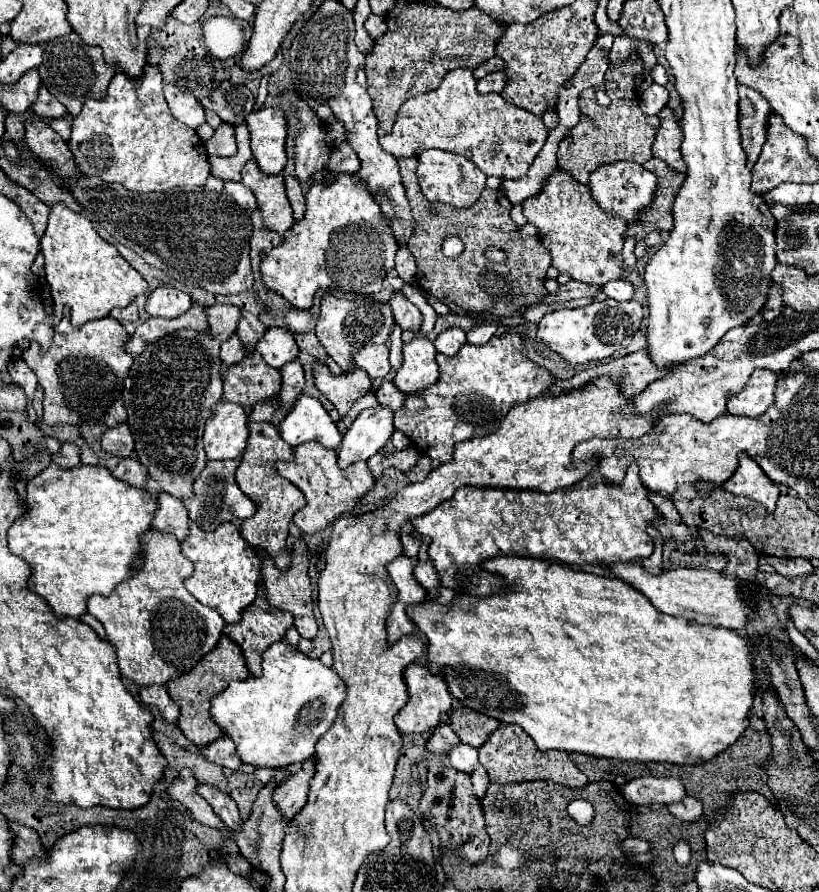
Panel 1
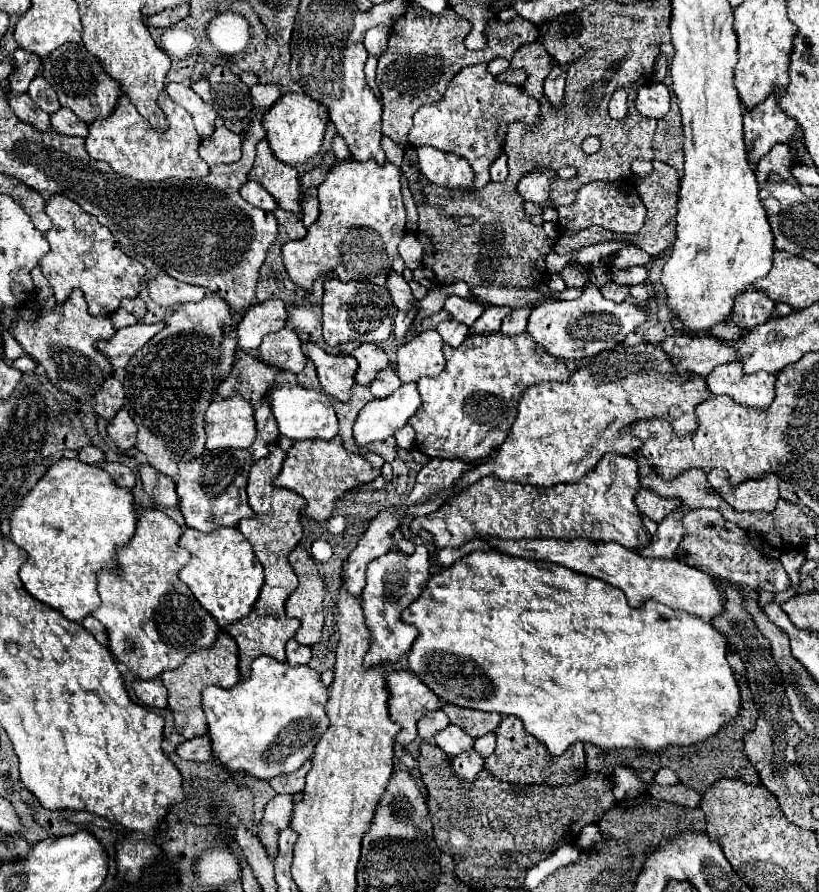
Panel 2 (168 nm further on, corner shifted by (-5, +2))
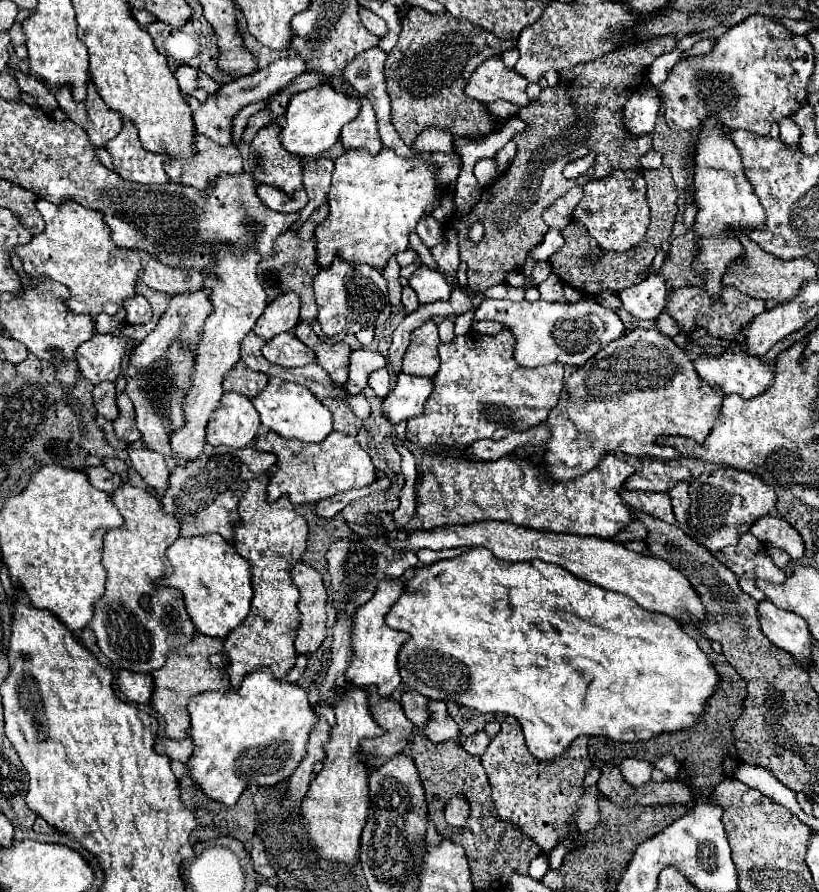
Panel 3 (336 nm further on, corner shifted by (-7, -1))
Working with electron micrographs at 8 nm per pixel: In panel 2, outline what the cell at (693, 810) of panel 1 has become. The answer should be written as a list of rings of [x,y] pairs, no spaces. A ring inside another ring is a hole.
[[[675,783],[675,785],[669,785],[669,787],[653,785],[649,789],[649,795],[653,795],[655,799],[669,799],[669,803],[677,803],[677,805],[688,809],[699,807],[701,802],[701,796],[683,783]]]

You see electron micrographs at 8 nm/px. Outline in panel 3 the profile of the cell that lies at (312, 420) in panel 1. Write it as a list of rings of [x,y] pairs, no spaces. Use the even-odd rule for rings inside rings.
[[[269,378],[267,388],[253,398],[253,406],[261,416],[261,424],[287,440],[297,438],[301,442],[323,442],[333,432],[331,412],[305,386],[281,378]]]

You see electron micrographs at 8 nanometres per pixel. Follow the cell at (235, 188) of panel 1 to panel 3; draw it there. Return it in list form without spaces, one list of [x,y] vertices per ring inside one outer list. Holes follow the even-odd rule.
[[[259,184],[257,186],[257,196],[267,208],[271,208],[275,212],[299,212],[307,204],[307,192],[303,188],[297,190],[293,200],[291,200],[285,194],[281,194],[279,188],[273,188],[273,186],[267,186],[267,184]]]

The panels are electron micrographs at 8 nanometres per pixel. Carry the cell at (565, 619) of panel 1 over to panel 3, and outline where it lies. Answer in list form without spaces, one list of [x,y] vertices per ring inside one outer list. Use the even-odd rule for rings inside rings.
[[[473,548],[453,560],[441,560],[431,566],[415,568],[403,596],[399,598],[399,602],[395,602],[385,622],[387,626],[395,630],[403,630],[411,634],[411,638],[399,652],[399,672],[401,672],[403,684],[407,684],[411,690],[417,690],[431,700],[457,702],[461,706],[467,706],[479,712],[493,712],[493,714],[501,712],[501,714],[515,716],[521,722],[529,752],[539,760],[561,758],[563,750],[581,734],[605,736],[619,742],[639,742],[639,740],[651,740],[665,732],[679,732],[685,728],[693,728],[703,716],[707,700],[715,694],[721,682],[719,672],[711,664],[709,656],[697,646],[697,642],[689,634],[685,634],[685,630],[681,628],[677,620],[667,618],[665,614],[647,612],[639,604],[635,604],[631,598],[619,592],[611,592],[601,586],[595,586],[591,582],[585,582],[561,566],[547,564],[541,560],[507,562],[507,560],[495,558],[487,548]]]

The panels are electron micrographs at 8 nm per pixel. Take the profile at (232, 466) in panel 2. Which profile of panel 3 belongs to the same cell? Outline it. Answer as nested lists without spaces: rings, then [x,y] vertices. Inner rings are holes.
[[[207,444],[207,450],[199,458],[171,472],[167,494],[161,500],[163,510],[179,520],[183,538],[219,532],[223,538],[231,540],[235,534],[233,528],[241,520],[237,504],[245,494],[247,482],[263,472],[269,472],[275,462],[275,454],[263,452],[255,444],[241,450],[227,446],[213,448]]]

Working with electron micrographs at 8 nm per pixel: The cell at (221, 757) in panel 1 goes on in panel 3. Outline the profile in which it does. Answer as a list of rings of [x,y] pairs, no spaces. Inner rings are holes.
[[[183,738],[183,740],[161,740],[155,744],[155,752],[157,754],[165,754],[169,756],[171,760],[181,760],[181,762],[187,762],[193,754],[193,742],[191,738]]]

